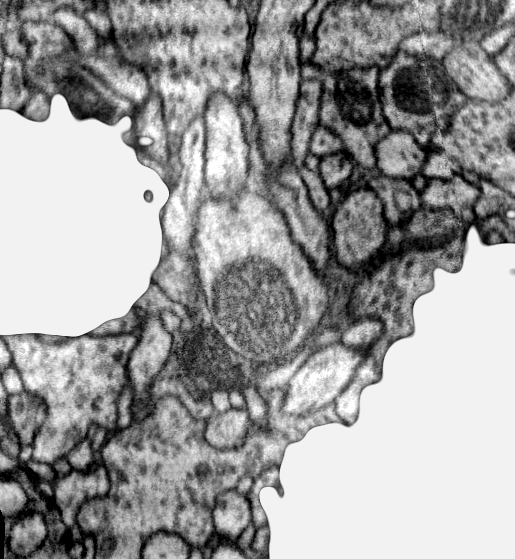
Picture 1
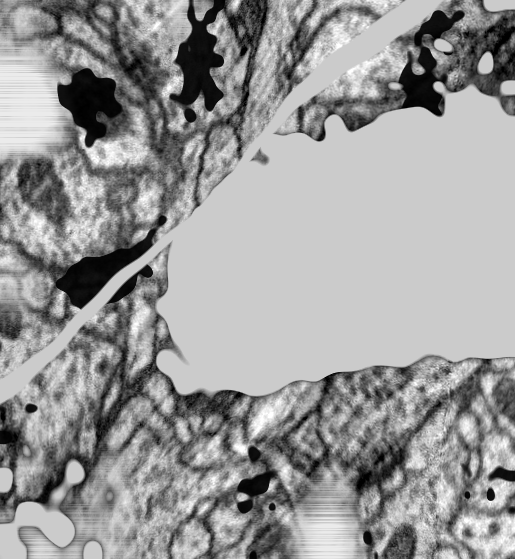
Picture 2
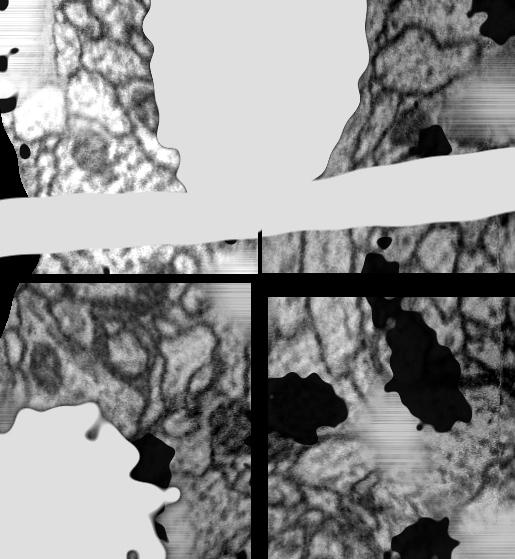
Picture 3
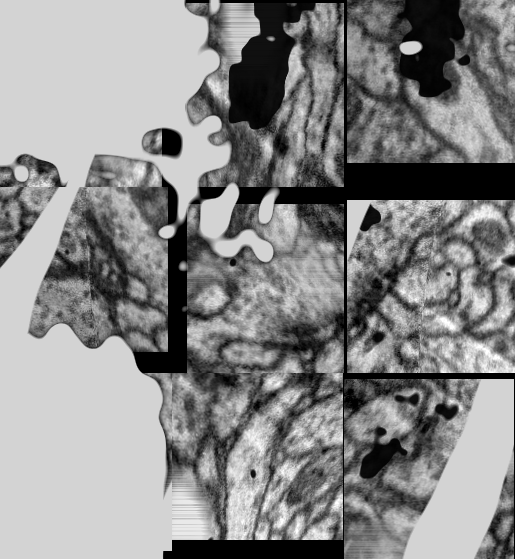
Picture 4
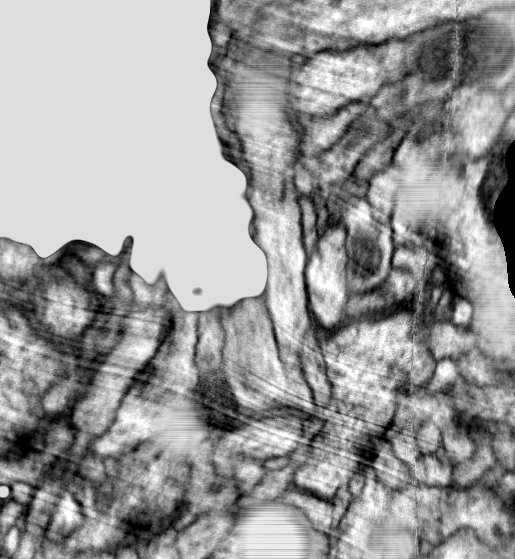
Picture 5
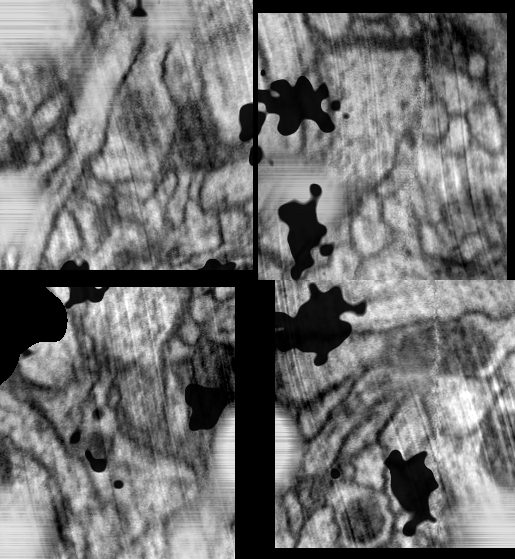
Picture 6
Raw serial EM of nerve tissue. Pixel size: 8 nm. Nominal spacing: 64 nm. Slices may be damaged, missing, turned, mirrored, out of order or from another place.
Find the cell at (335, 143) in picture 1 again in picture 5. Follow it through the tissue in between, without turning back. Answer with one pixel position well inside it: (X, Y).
(304, 179)

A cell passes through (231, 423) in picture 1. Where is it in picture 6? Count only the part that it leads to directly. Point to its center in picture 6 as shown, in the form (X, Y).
(233, 224)

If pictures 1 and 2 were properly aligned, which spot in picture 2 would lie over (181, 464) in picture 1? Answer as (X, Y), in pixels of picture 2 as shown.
(148, 492)

